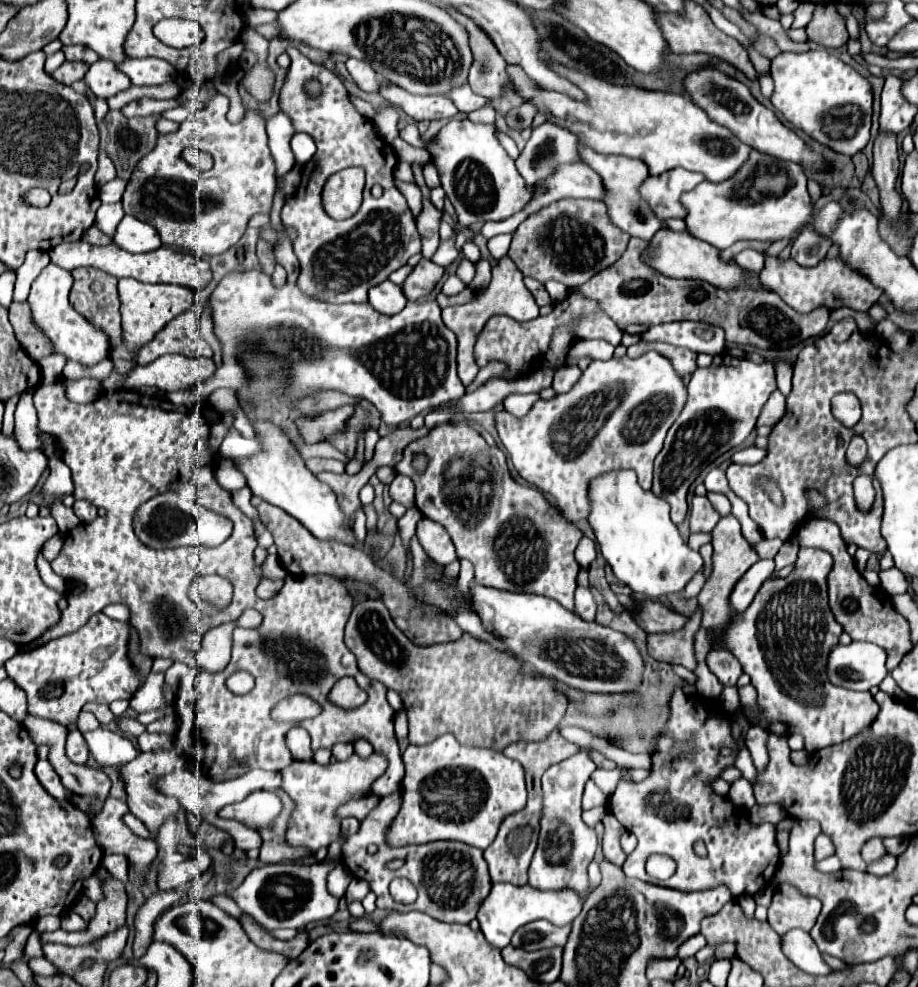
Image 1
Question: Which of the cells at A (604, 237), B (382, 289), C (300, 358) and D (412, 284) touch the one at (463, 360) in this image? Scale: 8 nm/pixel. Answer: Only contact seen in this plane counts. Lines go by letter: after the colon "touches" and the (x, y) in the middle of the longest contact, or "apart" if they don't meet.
A: touches (515, 265)
B: apart
C: touches (456, 346)
D: apart

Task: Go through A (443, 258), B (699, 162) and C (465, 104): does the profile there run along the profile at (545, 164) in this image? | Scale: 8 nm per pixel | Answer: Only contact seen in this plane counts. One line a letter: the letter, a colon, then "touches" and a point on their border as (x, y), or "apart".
A: touches (521, 176)
B: touches (563, 127)
C: apart

